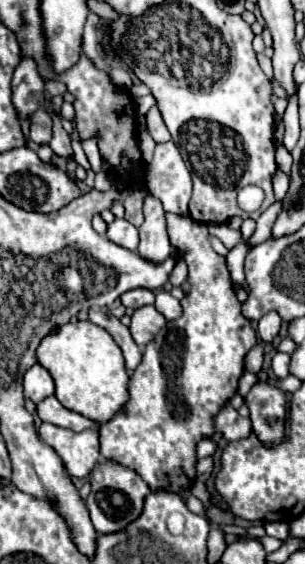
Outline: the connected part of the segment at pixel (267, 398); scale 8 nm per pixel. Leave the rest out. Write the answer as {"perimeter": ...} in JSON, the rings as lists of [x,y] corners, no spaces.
{"perimeter":[[[261,370],[259,380],[245,396],[245,404],[251,412],[253,432],[263,446],[271,448],[283,442],[285,418],[287,418],[287,396],[281,388],[269,384],[269,376]]]}

